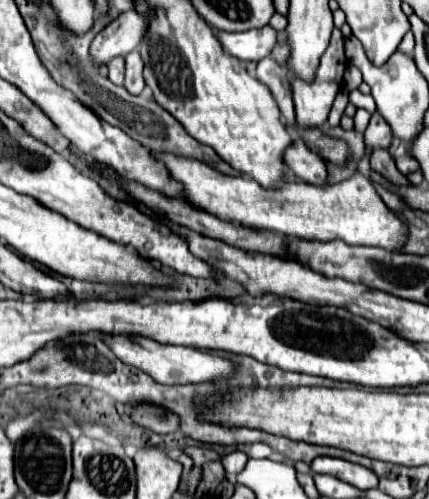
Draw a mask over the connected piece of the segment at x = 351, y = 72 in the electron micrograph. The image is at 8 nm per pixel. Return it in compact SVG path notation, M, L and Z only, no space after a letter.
M352 65L348 66L346 73L344 73L344 87L346 87L348 91L352 91L352 89L356 89L360 83L362 83L360 71Z

